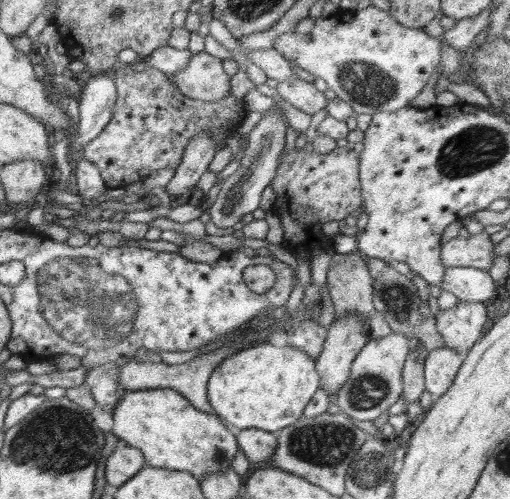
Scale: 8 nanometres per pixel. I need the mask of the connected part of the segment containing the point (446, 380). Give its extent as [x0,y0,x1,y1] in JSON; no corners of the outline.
[424,346,464,402]

